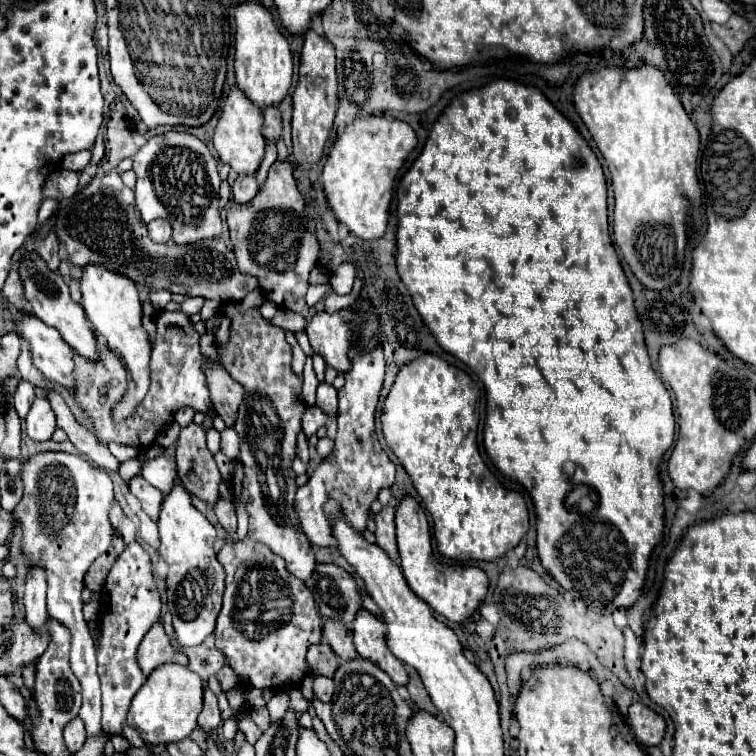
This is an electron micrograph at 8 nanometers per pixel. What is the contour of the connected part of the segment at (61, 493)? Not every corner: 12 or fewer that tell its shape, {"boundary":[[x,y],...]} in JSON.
{"boundary":[[77,454],[23,462],[13,512],[49,616],[73,634],[79,718],[101,732],[87,566],[113,540],[113,482]]}

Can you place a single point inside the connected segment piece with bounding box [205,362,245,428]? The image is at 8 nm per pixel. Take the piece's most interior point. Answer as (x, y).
(227, 394)

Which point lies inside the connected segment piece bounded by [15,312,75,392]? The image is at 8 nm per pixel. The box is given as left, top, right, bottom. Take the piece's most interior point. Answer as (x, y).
(52, 356)

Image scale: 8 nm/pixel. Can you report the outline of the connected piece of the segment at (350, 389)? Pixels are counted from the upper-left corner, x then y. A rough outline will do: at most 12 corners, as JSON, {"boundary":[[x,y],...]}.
{"boundary":[[351,348],[335,448],[295,496],[315,546],[337,548],[335,498],[355,530],[395,480],[375,434],[383,348]]}

